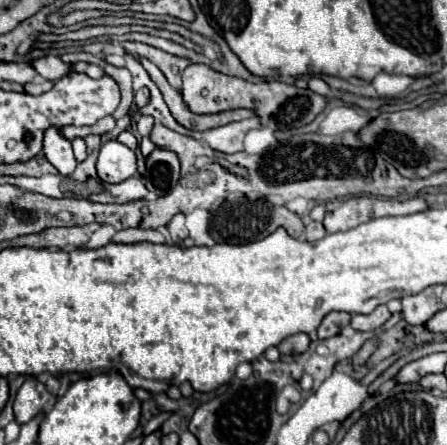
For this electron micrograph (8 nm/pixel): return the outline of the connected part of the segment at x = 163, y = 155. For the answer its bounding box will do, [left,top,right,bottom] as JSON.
[143,147,179,195]

